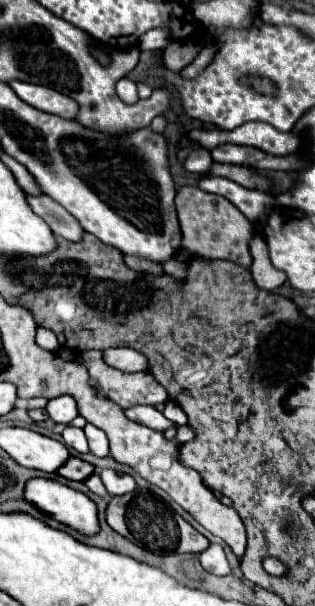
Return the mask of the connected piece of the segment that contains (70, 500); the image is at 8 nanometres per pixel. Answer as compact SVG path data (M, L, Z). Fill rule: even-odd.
M30 479L24 489L24 499L36 505L40 511L52 515L56 521L70 525L84 535L92 535L98 529L94 501L60 481Z

